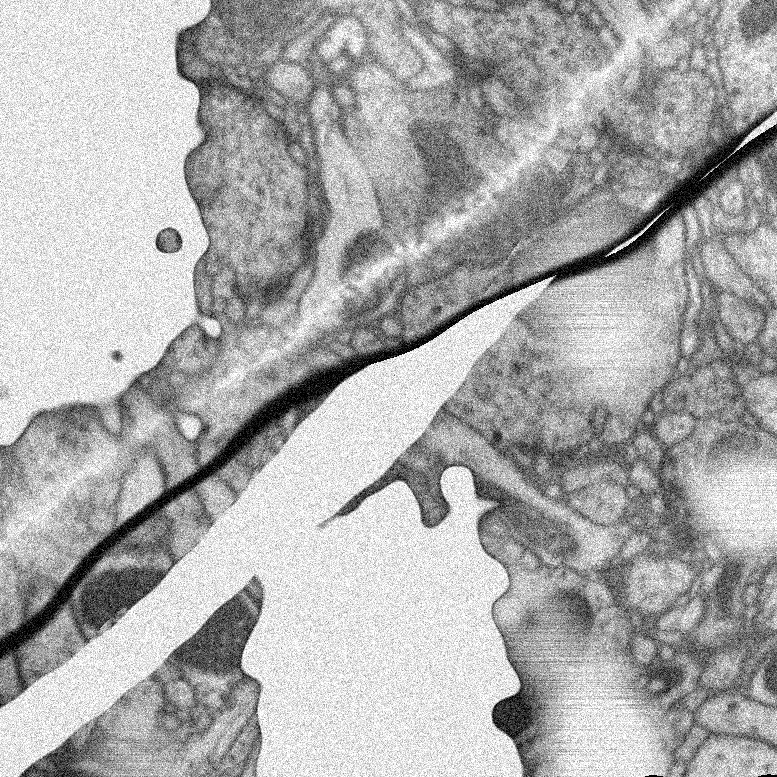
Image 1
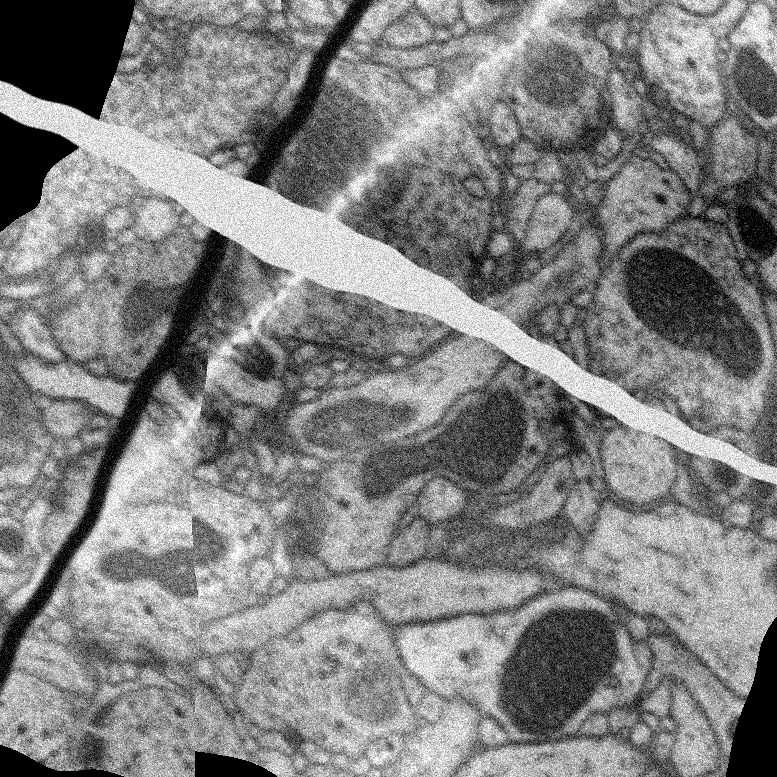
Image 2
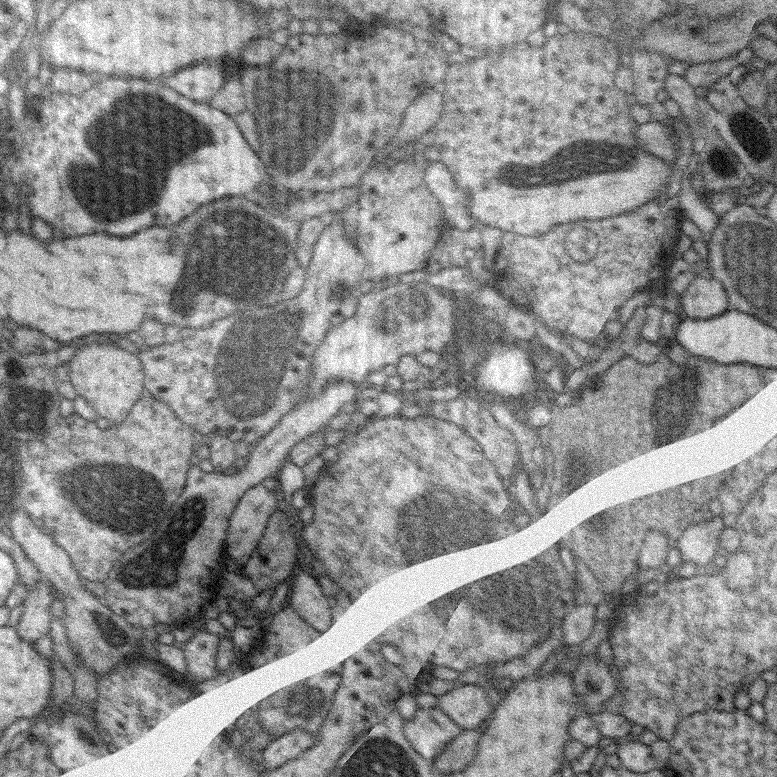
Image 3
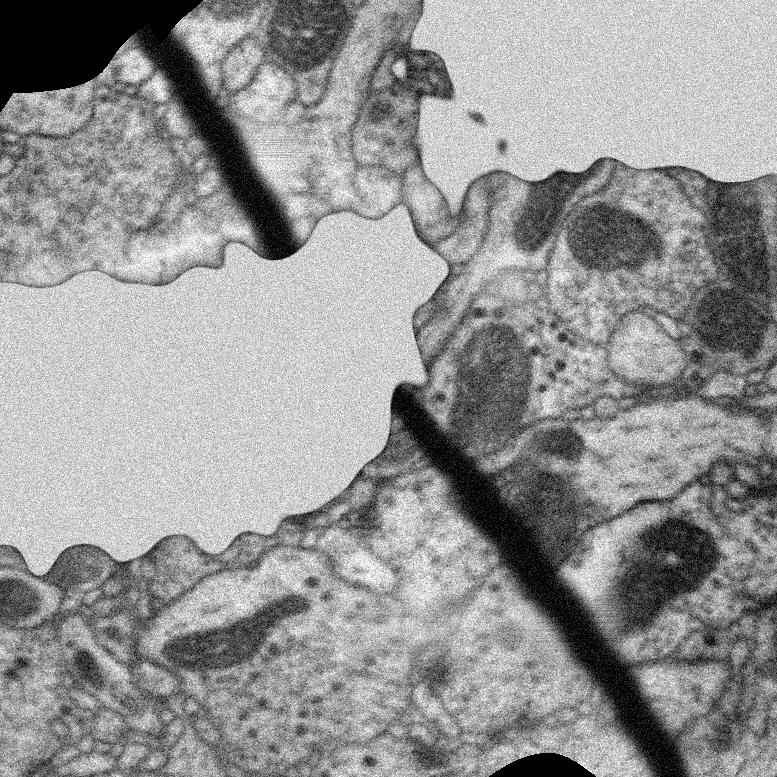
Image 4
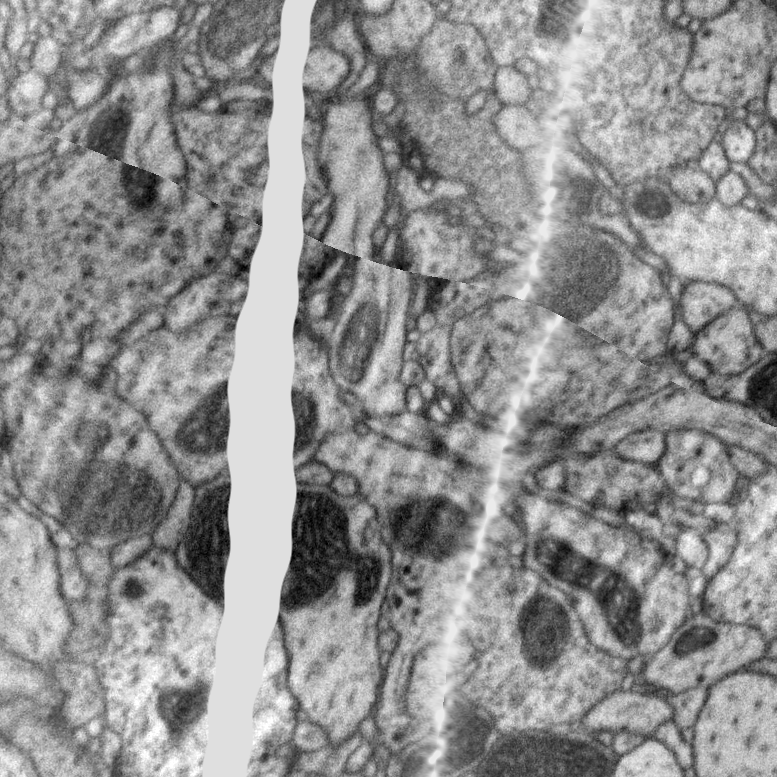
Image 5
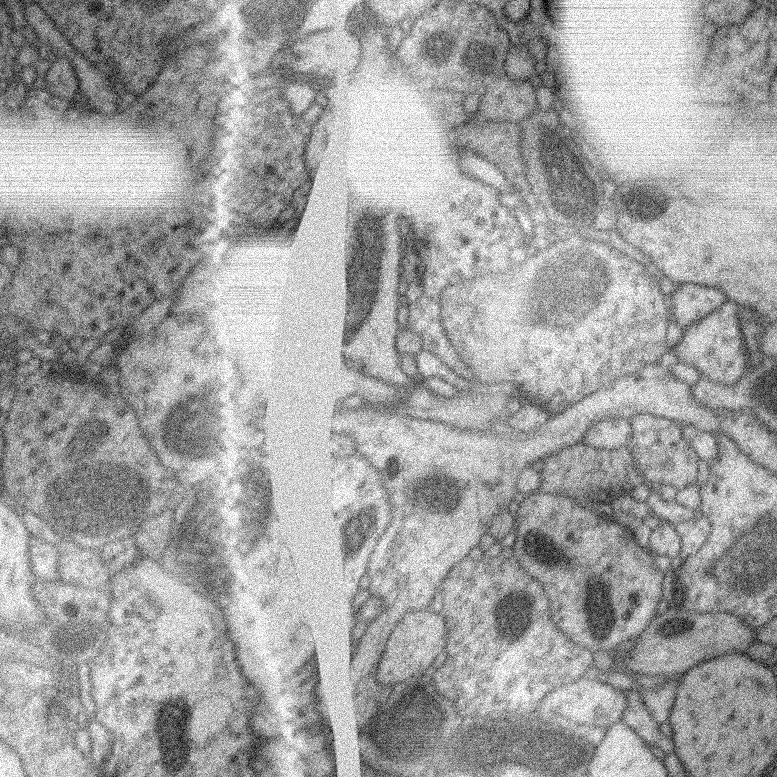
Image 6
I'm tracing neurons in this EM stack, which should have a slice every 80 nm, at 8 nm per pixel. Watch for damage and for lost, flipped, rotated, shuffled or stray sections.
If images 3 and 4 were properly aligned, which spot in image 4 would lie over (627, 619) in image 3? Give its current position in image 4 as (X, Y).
(153, 198)

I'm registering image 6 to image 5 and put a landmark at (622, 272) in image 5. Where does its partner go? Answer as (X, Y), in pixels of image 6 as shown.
(626, 274)

